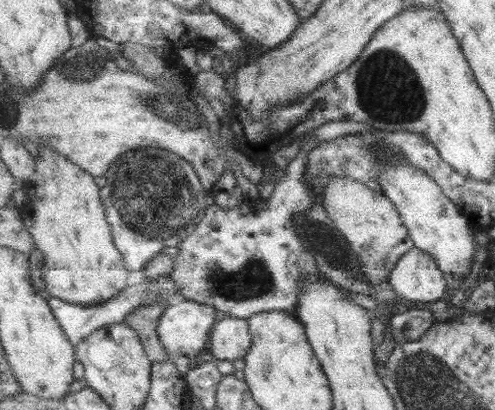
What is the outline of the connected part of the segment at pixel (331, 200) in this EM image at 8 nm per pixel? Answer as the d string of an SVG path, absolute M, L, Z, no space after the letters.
M337 175L330 176L325 185L318 185L314 192L360 256L362 271L367 273L373 285L389 281L399 261L417 247L400 209L384 194L353 177Z

